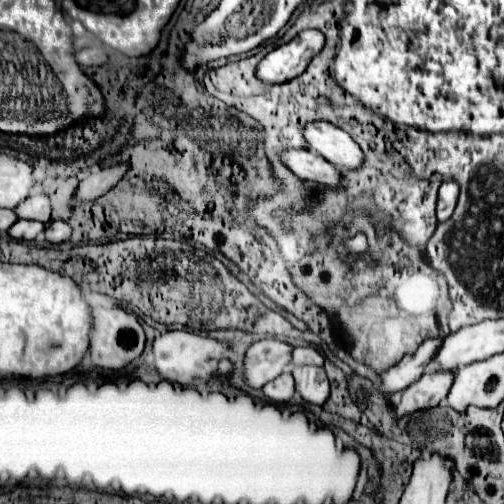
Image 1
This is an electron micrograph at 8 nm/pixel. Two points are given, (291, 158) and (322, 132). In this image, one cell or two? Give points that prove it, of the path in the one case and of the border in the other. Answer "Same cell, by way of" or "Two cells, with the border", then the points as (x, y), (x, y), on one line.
Two cells, with the border (307, 148), (314, 153), (320, 154), (327, 162), (334, 164), (336, 169), (339, 170)

